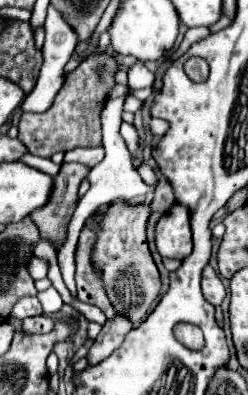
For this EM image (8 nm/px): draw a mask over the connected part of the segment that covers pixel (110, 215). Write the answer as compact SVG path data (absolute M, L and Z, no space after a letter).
M123 200L113 202L105 218L101 220L103 228L99 232L99 240L93 252L95 268L103 272L105 288L115 310L119 314L129 316L131 322L135 324L139 324L149 314L161 290L159 272L151 258L151 252L147 248L147 238L145 238L147 218L149 218L149 206L145 204L127 206Z

